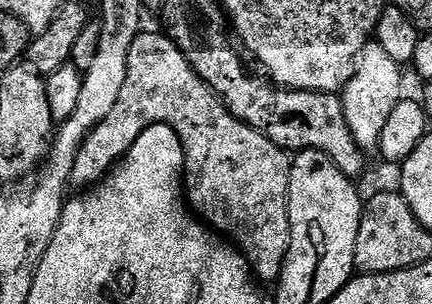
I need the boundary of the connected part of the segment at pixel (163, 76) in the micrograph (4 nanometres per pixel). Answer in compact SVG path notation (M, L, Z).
M144 30L129 49L129 65L125 69L125 85L121 85L121 97L113 105L109 117L92 129L83 142L73 165L71 183L79 189L90 189L103 182L119 160L124 159L137 137L153 125L164 123L177 133L183 146L185 160L185 198L194 214L208 227L226 237L243 252L251 266L251 274L260 284L274 284L283 271L291 244L289 225L289 181L292 156L269 141L266 133L253 129L231 115L219 96L189 65L185 53L165 33Z

